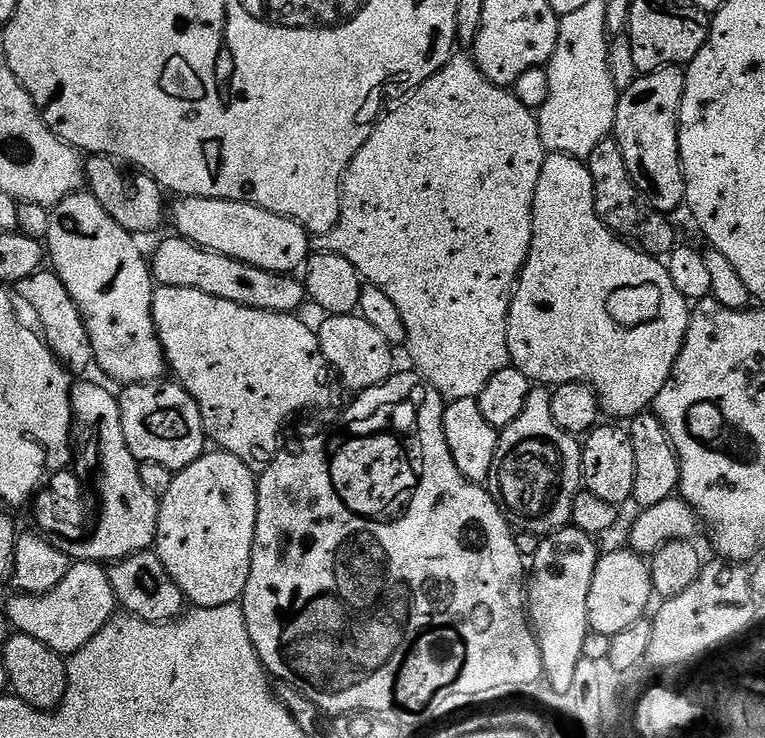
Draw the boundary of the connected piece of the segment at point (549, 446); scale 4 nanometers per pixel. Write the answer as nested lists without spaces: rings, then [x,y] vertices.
[[[533,387],[522,414],[510,426],[499,429],[496,457],[486,481],[488,493],[496,499],[511,527],[541,538],[571,525],[574,498],[582,491],[581,441],[554,422],[551,401],[552,392],[547,387]]]

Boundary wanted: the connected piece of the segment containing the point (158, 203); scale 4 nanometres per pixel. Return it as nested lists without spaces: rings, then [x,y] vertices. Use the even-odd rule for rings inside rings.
[[[93,155],[87,161],[86,188],[94,198],[98,198],[102,210],[106,210],[106,214],[110,214],[110,218],[114,218],[114,222],[118,222],[118,226],[122,226],[128,232],[152,232],[163,220],[165,223],[166,200],[164,204],[163,198],[160,197],[162,189],[156,183],[156,179],[121,166],[111,156]]]

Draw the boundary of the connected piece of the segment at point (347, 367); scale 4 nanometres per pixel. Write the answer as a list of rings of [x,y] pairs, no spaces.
[[[353,314],[351,316],[323,317],[324,321],[318,324],[318,335],[322,354],[328,361],[328,367],[333,373],[340,375],[340,380],[348,388],[353,388],[353,393],[359,394],[367,388],[378,386],[382,381],[393,375],[392,352],[393,345],[370,322],[366,322],[363,316]]]

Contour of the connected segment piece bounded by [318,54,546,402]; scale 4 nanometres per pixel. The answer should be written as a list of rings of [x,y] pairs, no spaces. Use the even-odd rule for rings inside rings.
[[[453,55],[446,67],[435,72],[427,82],[419,85],[413,92],[416,93],[414,93],[405,104],[398,105],[389,116],[384,114],[379,117],[378,123],[373,127],[370,138],[366,142],[366,146],[362,146],[362,150],[358,150],[358,154],[352,159],[348,169],[344,171],[340,182],[340,221],[336,223],[334,230],[330,230],[324,236],[319,237],[318,244],[320,244],[319,247],[323,249],[323,251],[333,252],[342,258],[346,258],[346,262],[350,262],[350,266],[354,266],[354,270],[358,270],[358,274],[367,281],[367,283],[373,284],[378,290],[382,290],[382,294],[386,294],[386,298],[390,298],[390,302],[394,302],[394,306],[398,306],[398,310],[402,314],[402,322],[404,323],[406,349],[408,348],[409,354],[412,355],[411,367],[419,372],[424,379],[430,381],[438,390],[438,394],[444,397],[445,401],[475,400],[486,386],[486,382],[490,382],[490,378],[494,378],[494,374],[498,374],[498,370],[507,368],[510,364],[508,358],[508,315],[510,314],[510,306],[512,305],[512,293],[516,290],[516,282],[520,278],[520,271],[524,269],[524,263],[526,262],[528,251],[530,250],[530,242],[532,241],[532,203],[534,202],[534,190],[538,186],[538,178],[542,174],[546,149],[540,137],[540,122],[537,113],[533,111],[533,109],[531,112],[531,110],[512,93],[515,91],[490,82],[490,78],[486,78],[486,74],[482,74],[482,70],[471,55]]]

